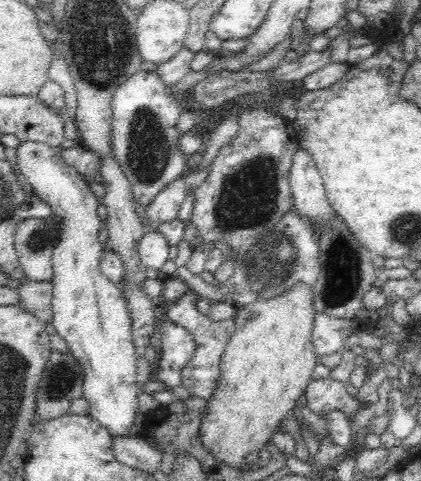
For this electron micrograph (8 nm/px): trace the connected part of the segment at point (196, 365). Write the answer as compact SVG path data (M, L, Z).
M194 292L184 294L178 300L162 306L161 316L166 316L172 322L181 324L192 336L196 343L196 352L194 352L192 360L182 369L182 382L191 396L198 398L210 399L220 378L220 361L224 354L228 338L234 332L234 319L232 316L227 316L226 319L216 321L210 319L208 314L202 314L196 309L196 301L199 297Z

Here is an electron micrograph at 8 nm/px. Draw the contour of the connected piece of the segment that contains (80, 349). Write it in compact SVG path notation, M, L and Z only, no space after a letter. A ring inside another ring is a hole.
M21 141L17 147L18 151L16 152L16 165L20 169L20 173L24 176L24 179L31 185L34 190L34 193L38 195L46 203L50 205L52 209L52 215L58 219L58 229L59 230L59 239L54 245L54 250L52 251L52 264L54 276L52 278L53 285L53 298L51 300L51 309L53 312L53 324L56 327L57 333L66 341L67 347L74 353L76 360L81 364L81 368L84 369L84 386L83 386L83 397L88 401L89 404L89 413L95 418L95 420L103 427L106 428L109 433L112 435L112 438L116 437L127 437L130 430L134 428L136 424L136 415L139 412L139 386L136 385L136 347L134 346L132 340L132 329L130 324L130 313L128 313L128 307L126 307L126 301L124 301L123 295L119 290L118 286L106 278L101 272L99 267L100 256L104 250L104 246L99 240L99 234L101 230L101 220L103 219L102 208L97 202L98 199L94 196L91 186L85 182L82 175L80 175L72 166L68 165L58 149L54 149L46 143L38 143L34 141Z

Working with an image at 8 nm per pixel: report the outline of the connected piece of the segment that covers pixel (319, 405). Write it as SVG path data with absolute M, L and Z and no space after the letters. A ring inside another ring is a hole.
M330 377L309 381L305 390L308 408L318 416L341 410L351 421L361 409L359 400L346 391L345 383Z

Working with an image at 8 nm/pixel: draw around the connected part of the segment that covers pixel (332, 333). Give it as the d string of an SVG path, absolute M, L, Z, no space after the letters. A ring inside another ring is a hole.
M316 313L313 321L311 339L317 360L341 352L345 338L358 330L354 325L354 319Z

